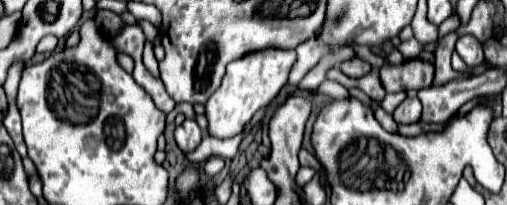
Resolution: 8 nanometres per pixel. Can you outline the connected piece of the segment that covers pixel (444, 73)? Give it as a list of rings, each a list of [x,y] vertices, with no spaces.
[[[449,33],[447,37],[439,39],[439,49],[435,51],[435,79],[433,85],[441,85],[441,83],[449,83],[457,77],[463,77],[463,73],[453,71],[451,67],[451,51],[455,47],[457,35]]]

